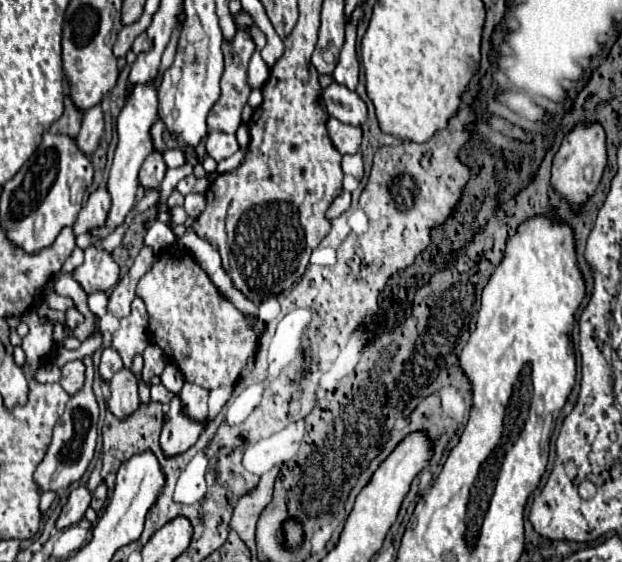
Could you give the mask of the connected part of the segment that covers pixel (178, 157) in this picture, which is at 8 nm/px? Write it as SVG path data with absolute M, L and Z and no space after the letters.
M167 150L167 152L163 152L163 158L169 168L179 168L185 162L185 154L179 150Z

